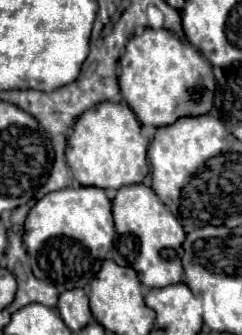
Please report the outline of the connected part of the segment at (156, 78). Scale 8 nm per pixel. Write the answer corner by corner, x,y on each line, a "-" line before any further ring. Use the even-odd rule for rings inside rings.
146,27
140,35
132,37
126,45
126,53
120,57
120,91
124,101
130,105
130,109
136,113
138,121
142,125
154,125
164,127
174,123
178,117
186,115
204,115
214,105
214,91
216,91
216,79
212,75
212,67
202,57
198,49
192,45
182,43
178,37
174,37
168,29
150,29

